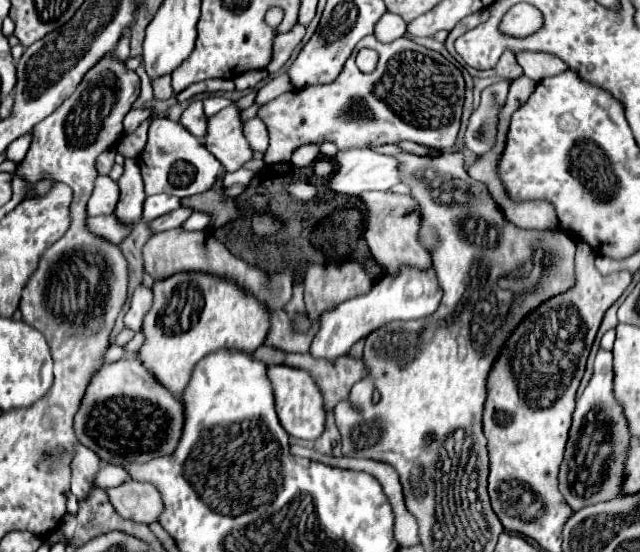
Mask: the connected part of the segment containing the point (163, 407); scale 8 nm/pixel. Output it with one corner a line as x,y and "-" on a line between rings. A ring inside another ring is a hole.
139,359
105,363
89,383
89,389
75,415
75,433
81,445
99,455
103,463
129,465
147,463
175,451
185,423
181,397
173,395
145,371

